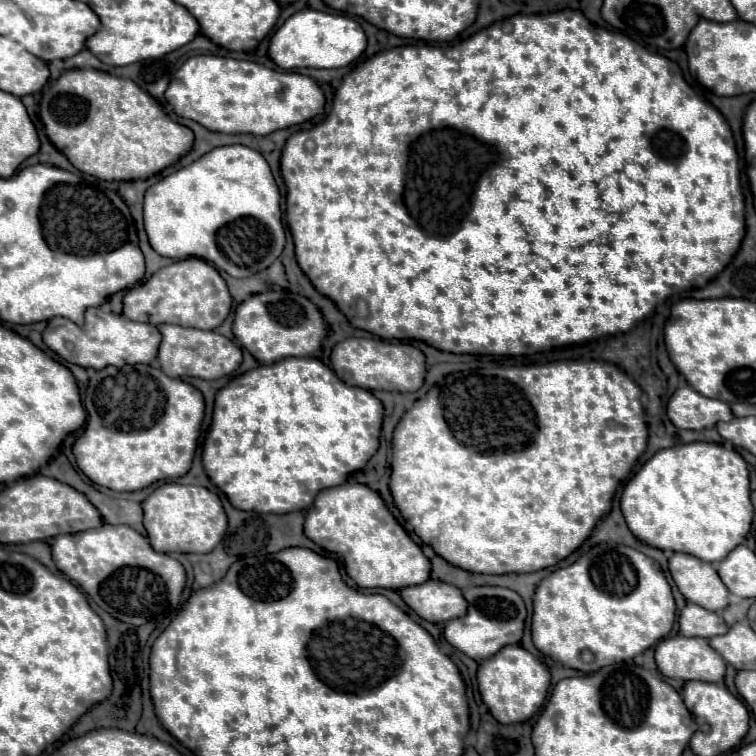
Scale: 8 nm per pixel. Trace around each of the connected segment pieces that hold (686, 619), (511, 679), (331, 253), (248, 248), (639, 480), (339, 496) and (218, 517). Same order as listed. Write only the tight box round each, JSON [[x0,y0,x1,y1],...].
[[679,604,727,638],[477,644,549,724],[281,10,745,356],[145,146,285,278],[623,442,753,562],[303,482,429,590],[143,482,227,552]]

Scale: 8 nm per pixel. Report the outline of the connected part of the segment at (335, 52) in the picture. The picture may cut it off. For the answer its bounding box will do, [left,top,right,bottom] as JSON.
[269,8,367,70]

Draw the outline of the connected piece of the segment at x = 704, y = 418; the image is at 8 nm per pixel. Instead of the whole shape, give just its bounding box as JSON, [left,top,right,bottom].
[667,386,731,430]

